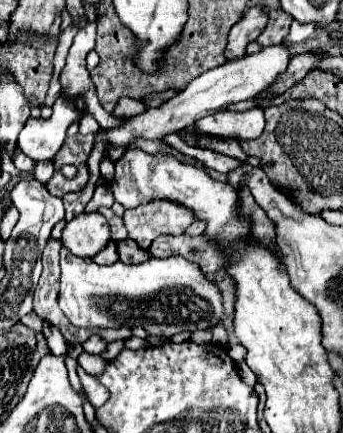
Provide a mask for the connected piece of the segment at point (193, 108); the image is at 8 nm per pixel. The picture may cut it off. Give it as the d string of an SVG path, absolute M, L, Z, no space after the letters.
M284 44L268 46L268 48L264 48L252 56L246 54L246 58L240 58L238 62L226 62L226 64L222 64L214 70L208 70L208 72L200 74L198 78L194 78L182 92L178 92L174 98L162 102L162 106L148 108L142 114L136 114L132 118L122 120L120 126L106 128L102 134L102 140L106 140L106 144L110 148L128 148L134 138L164 140L168 134L180 132L182 128L198 122L204 116L226 110L230 104L254 98L260 90L270 86L270 82L274 82L274 78L282 70L286 70L288 62L290 62L290 54L288 54Z

